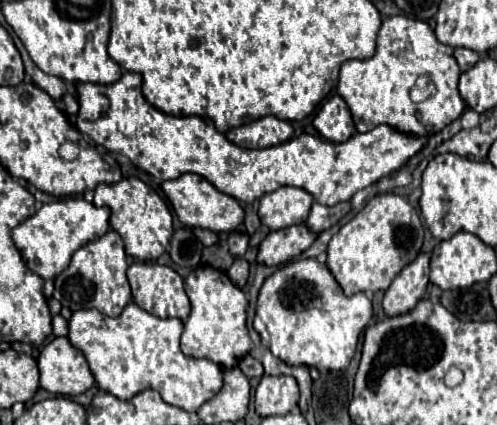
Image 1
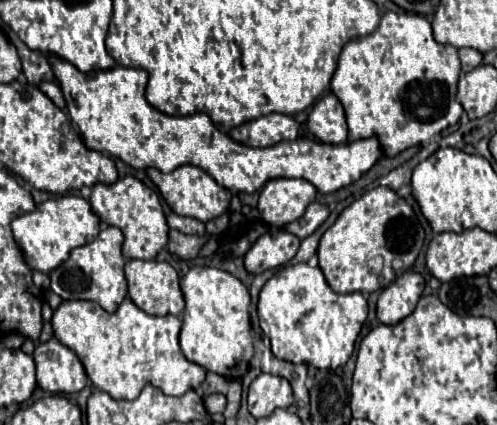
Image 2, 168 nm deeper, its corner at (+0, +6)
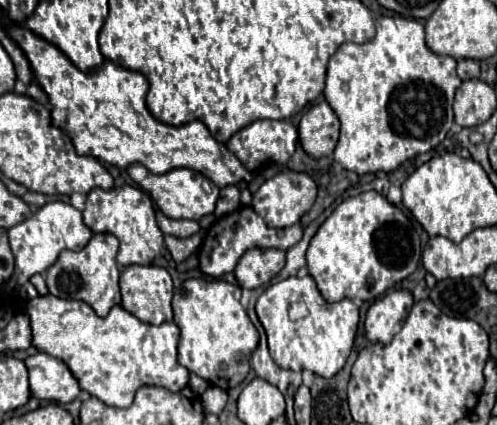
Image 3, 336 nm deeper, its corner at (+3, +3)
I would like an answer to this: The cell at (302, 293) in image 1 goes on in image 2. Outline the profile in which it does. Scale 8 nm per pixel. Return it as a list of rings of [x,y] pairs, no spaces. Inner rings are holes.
[[[306,262],[286,266],[278,270],[260,290],[260,302],[257,304],[260,327],[269,337],[271,351],[280,360],[288,360],[292,364],[314,364],[316,368],[338,368],[344,366],[350,354],[354,352],[356,338],[362,330],[362,324],[368,316],[366,298],[358,292],[354,294],[336,294],[326,284],[326,278],[318,266],[308,266]]]

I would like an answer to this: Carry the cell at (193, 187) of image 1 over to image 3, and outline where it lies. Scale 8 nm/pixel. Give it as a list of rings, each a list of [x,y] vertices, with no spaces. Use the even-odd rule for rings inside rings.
[[[137,163],[137,165],[131,165],[127,171],[129,171],[131,179],[143,191],[147,191],[153,197],[153,201],[157,203],[157,207],[171,219],[195,219],[195,221],[199,221],[201,217],[215,211],[215,203],[219,199],[219,187],[211,179],[207,179],[205,175],[201,175],[193,169],[173,169],[169,173],[155,175]]]

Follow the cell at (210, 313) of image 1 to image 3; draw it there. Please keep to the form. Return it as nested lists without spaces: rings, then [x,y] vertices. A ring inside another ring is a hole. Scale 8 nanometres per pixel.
[[[187,279],[173,295],[173,315],[181,329],[179,363],[225,391],[247,377],[249,357],[259,343],[259,333],[239,299],[241,287],[225,279]]]

